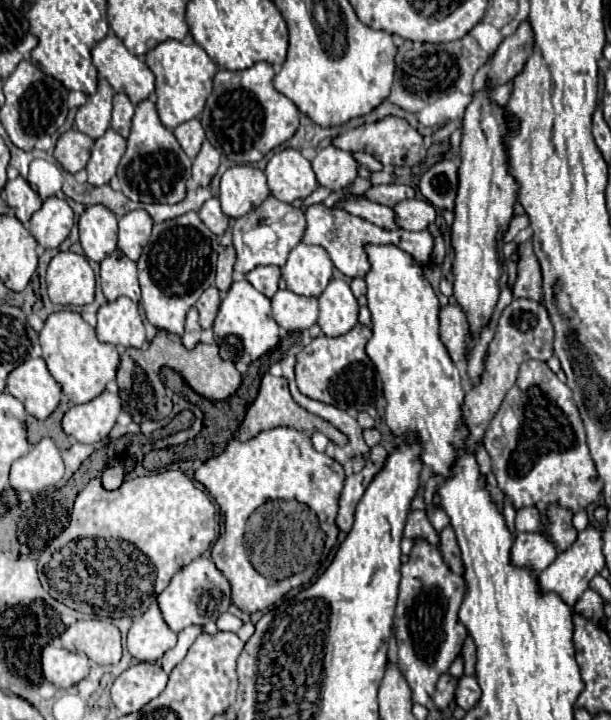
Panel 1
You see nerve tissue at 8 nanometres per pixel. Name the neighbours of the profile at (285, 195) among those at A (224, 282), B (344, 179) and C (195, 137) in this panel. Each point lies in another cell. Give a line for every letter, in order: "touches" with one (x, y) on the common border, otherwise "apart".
A: apart
B: touches (313, 172)
C: apart

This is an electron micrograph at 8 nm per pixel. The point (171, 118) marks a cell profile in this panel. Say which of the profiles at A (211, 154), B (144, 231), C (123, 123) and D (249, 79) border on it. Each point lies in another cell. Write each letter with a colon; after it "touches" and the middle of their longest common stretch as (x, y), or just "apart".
A: apart
B: apart
C: apart
D: touches (210, 93)

